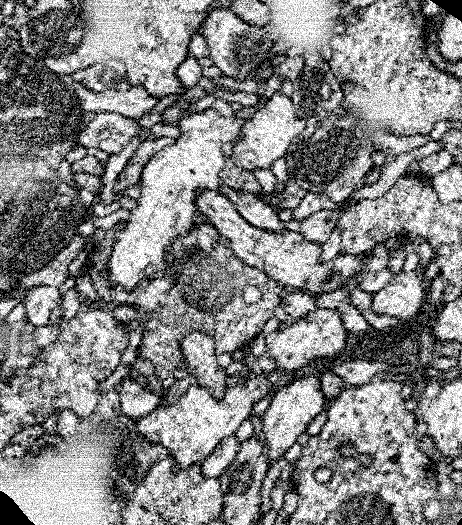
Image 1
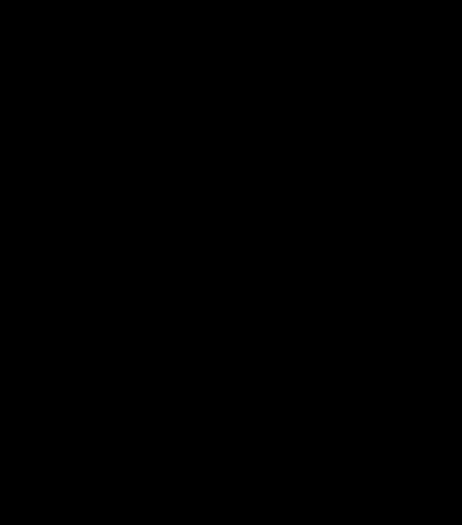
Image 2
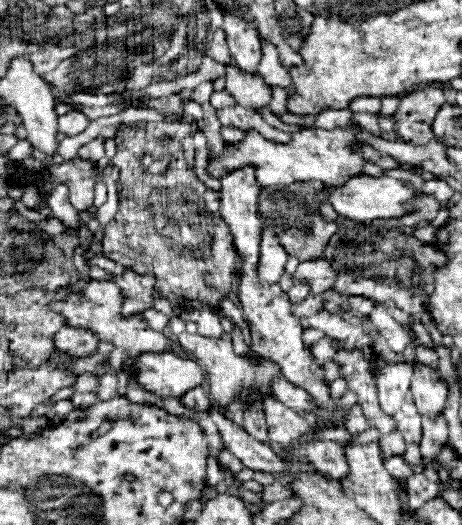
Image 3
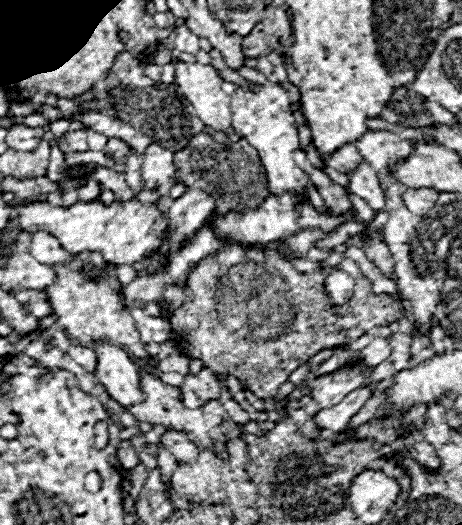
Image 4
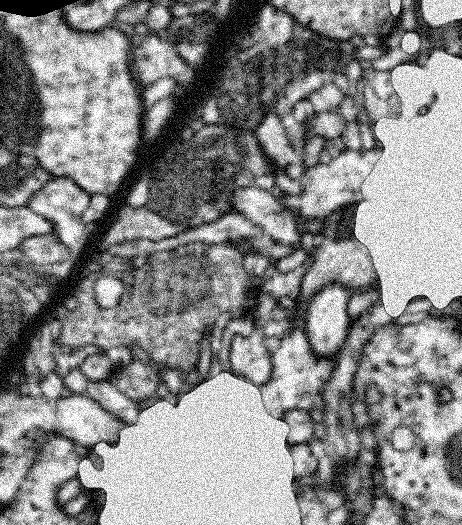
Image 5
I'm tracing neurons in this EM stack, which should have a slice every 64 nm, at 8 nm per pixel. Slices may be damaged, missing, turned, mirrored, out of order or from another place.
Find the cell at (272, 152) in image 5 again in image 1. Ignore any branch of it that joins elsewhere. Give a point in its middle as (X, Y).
(311, 204)

